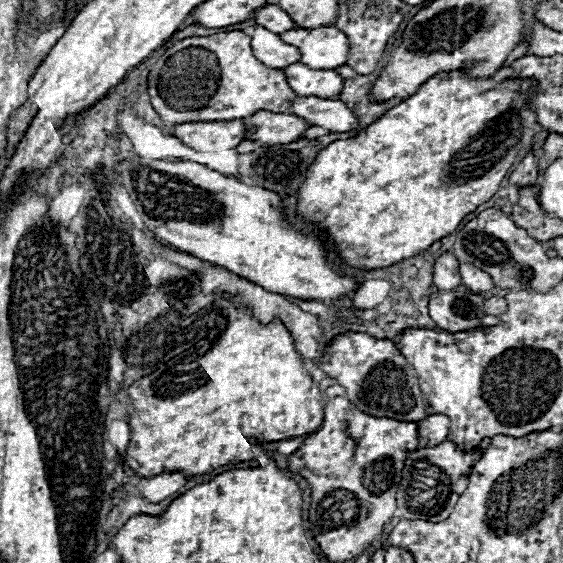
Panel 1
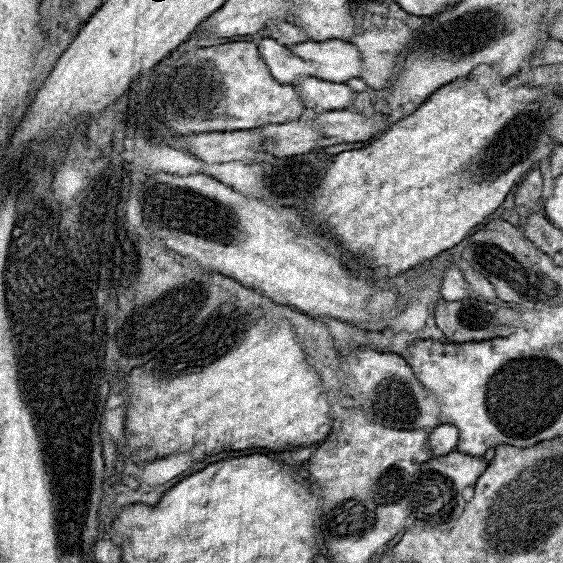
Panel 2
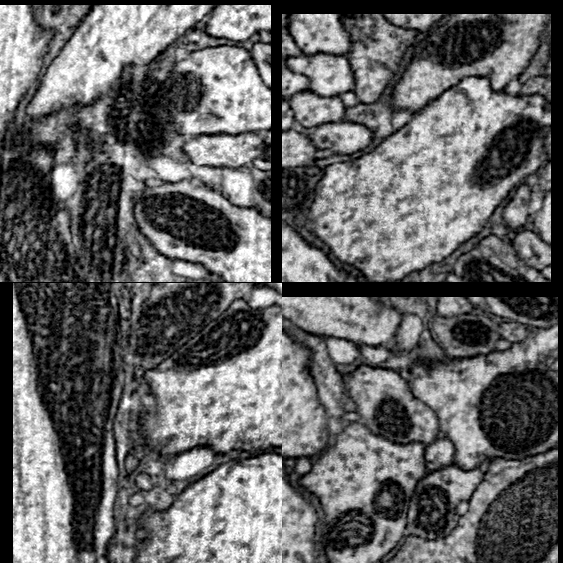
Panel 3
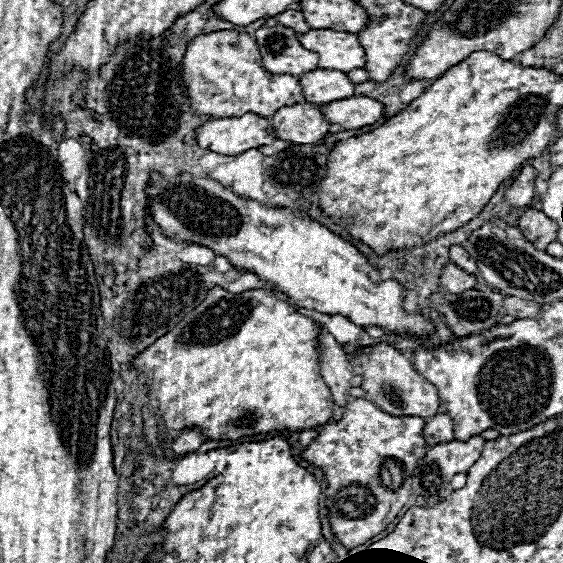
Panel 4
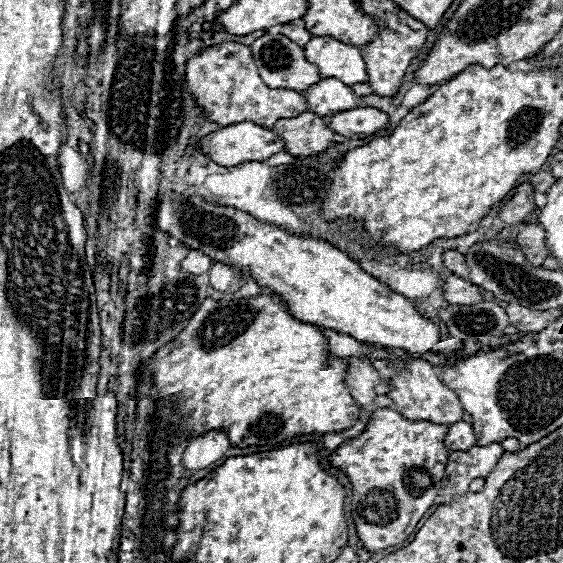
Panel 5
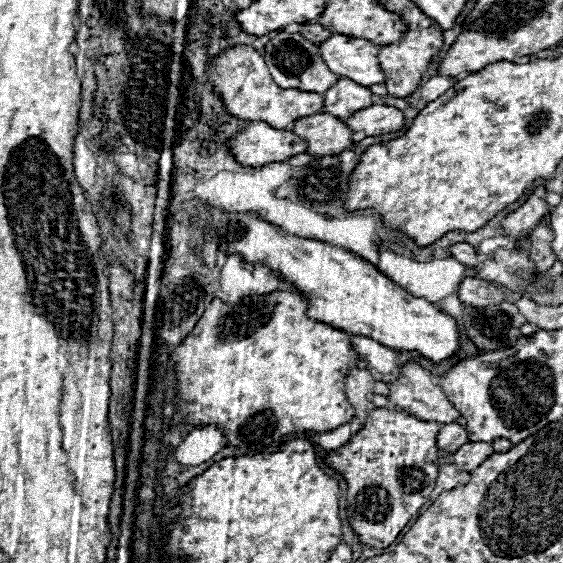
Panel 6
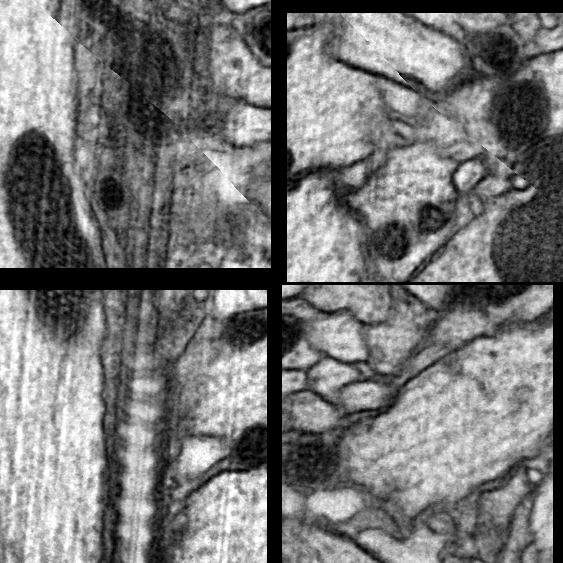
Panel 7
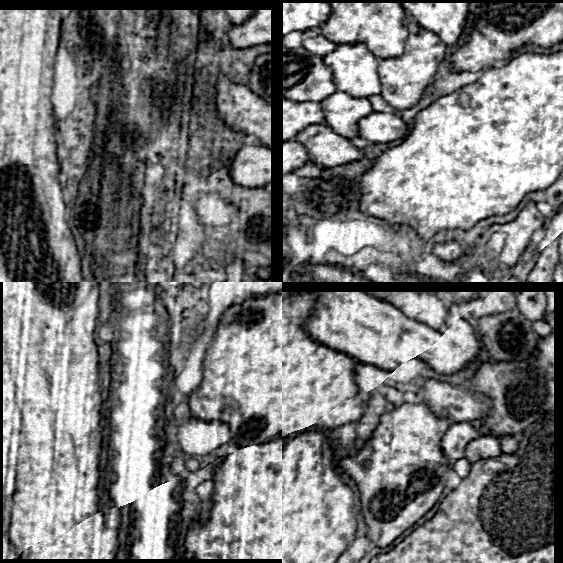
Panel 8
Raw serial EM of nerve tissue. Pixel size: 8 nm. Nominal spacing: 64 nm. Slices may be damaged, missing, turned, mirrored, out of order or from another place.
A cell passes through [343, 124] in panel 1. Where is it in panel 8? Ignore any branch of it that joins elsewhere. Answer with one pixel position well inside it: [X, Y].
[379, 127]

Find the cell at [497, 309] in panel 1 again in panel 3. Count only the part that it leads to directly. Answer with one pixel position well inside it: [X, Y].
[513, 332]

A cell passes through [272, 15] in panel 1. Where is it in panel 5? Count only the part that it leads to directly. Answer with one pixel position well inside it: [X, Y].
[298, 34]

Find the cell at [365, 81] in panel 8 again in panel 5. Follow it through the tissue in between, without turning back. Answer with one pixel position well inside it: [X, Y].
[336, 60]

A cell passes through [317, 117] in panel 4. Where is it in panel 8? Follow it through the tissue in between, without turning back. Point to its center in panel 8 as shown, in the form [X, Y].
[324, 148]

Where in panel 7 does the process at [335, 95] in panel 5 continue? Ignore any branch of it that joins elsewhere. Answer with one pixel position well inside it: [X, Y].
[326, 379]

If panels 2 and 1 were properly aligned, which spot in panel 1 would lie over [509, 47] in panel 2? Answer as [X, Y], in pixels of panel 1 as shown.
[503, 36]

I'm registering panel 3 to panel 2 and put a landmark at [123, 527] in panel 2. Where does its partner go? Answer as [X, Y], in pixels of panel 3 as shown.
[135, 528]

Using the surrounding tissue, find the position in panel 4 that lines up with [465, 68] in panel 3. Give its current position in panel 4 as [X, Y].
[469, 44]

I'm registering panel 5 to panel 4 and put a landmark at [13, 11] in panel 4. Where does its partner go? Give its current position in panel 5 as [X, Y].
[10, 22]

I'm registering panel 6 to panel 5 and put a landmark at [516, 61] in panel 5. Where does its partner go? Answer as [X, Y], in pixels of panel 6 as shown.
[527, 60]

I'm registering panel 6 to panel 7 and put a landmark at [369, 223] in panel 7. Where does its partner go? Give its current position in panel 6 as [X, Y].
[354, 484]

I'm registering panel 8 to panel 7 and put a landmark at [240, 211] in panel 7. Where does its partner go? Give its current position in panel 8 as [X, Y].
[220, 235]

